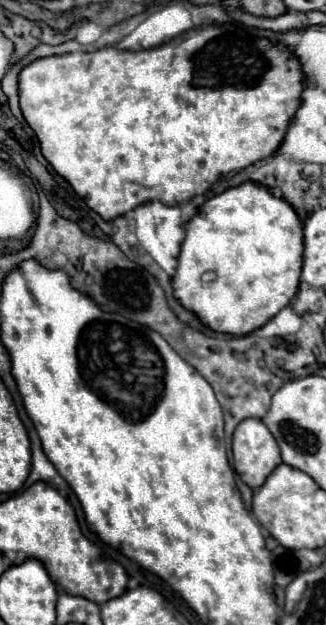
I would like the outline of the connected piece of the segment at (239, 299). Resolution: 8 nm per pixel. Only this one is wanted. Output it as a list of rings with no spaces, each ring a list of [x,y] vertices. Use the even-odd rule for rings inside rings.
[[[243,182],[211,196],[187,222],[185,232],[173,278],[175,296],[181,306],[195,312],[211,330],[233,336],[249,334],[269,322],[297,294],[303,264],[303,222],[293,206],[283,198],[275,198],[267,186]],[[209,270],[215,272],[215,280],[205,284],[203,274]]]

